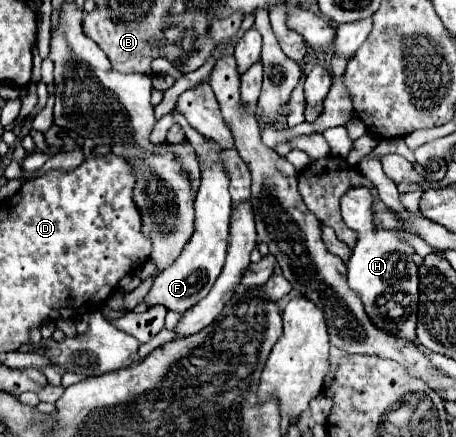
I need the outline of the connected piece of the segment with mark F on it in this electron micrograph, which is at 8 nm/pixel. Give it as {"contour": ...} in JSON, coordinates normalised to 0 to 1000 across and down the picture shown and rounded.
{"contour":[[[384,256],[382,270],[384,281],[399,293],[410,325],[419,325],[419,334],[432,343],[432,357],[441,371],[441,430],[428,458],[428,513],[423,513],[428,531],[419,549],[406,558],[393,590],[340,636],[327,673],[318,677],[318,696],[322,705],[353,696],[379,714],[406,714],[458,673],[463,654],[471,650],[476,632],[489,618],[493,577],[498,577],[498,540],[502,540],[507,449],[502,449],[498,398],[480,371],[480,352],[485,352],[480,330],[436,307],[395,259]]]}

